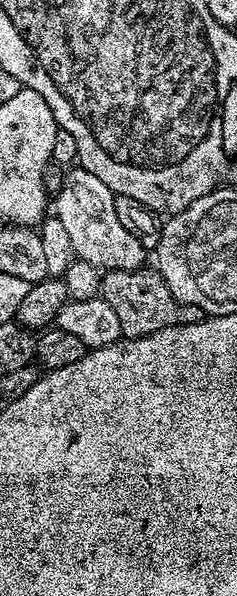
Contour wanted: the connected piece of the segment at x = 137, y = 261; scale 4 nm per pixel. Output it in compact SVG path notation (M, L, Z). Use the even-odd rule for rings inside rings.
M77 165L64 172L65 180L62 189L55 195L57 211L55 217L63 221L68 236L71 237L74 256L91 265L100 268L102 272L127 269L133 271L137 267L146 266L147 248L127 229L123 229L119 217L115 217L114 193L95 177L95 173L86 171L84 167ZM74 170L74 171L73 171Z

